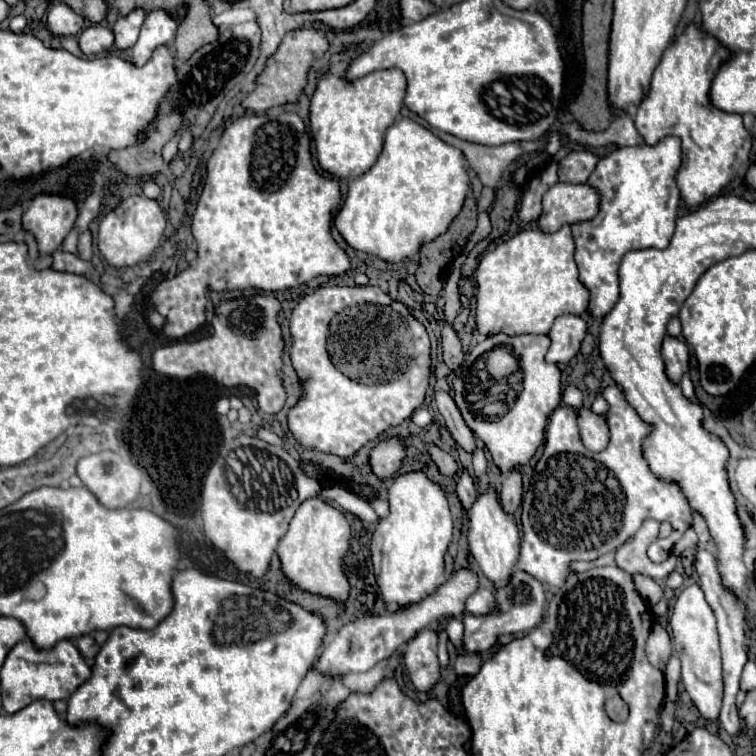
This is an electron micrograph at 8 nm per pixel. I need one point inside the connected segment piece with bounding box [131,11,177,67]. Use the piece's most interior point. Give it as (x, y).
(158, 29)

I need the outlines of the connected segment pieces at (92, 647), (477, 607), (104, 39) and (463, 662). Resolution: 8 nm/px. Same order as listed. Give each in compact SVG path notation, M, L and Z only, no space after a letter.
M91 635L79 637L79 639L77 639L77 649L79 649L79 653L85 657L87 665L93 665L95 655L97 655L97 651L99 651L99 645L93 641L93 637L91 637Z
M481 585L469 599L467 599L467 613L473 615L487 615L497 607L495 595L491 585Z
M91 25L79 35L79 49L85 55L97 55L113 47L113 33L103 25Z
M465 651L459 653L455 659L455 673L459 675L475 675L481 669L483 657L481 653L473 653L473 651Z

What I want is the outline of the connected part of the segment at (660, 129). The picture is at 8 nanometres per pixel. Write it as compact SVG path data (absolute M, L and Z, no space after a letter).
M689 25L685 29L685 33L681 37L677 37L675 43L671 47L667 47L667 51L663 53L663 59L653 73L651 89L649 89L647 97L637 105L637 111L635 111L635 127L647 145L657 145L661 139L665 139L669 135L681 139L683 163L675 175L675 181L677 181L677 187L681 193L681 201L687 207L697 207L697 205L705 203L707 199L719 195L733 181L735 173L749 163L751 133L743 127L743 117L719 111L709 101L709 87L713 81L713 75L727 57L729 57L727 49L723 49L723 45L719 45L717 39L703 33L703 29Z

